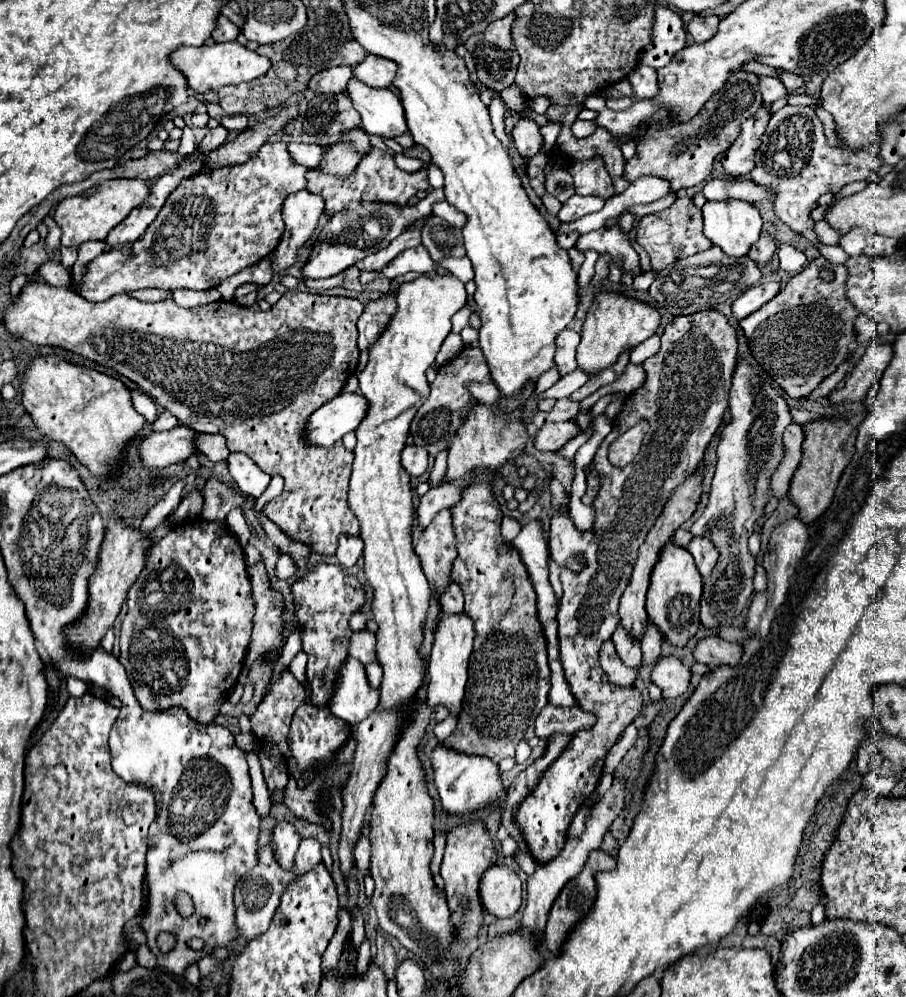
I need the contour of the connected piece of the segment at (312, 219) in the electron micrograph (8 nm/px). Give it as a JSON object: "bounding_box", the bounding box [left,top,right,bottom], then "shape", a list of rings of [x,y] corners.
{"bounding_box":[271,190,323,276],"shape":[[[307,190],[291,194],[283,204],[285,232],[275,252],[271,254],[271,270],[275,276],[285,276],[297,262],[299,250],[307,244],[317,228],[317,220],[323,212],[323,200]]]}

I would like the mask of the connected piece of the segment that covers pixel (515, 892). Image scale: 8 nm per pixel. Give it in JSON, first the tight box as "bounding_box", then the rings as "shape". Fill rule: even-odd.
{"bounding_box":[481,866,523,918],"shape":[[[491,866],[481,878],[481,902],[497,918],[513,916],[523,902],[523,886],[518,875],[507,866]]]}

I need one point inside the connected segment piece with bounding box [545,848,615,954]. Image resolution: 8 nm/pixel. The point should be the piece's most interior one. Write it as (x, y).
(575, 899)

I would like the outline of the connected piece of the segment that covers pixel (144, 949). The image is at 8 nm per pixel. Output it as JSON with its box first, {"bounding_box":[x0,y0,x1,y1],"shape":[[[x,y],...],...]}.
{"bounding_box":[136,944,158,969],"shape":[[[146,944],[138,947],[136,962],[138,965],[149,969],[158,967],[156,956],[151,952]]]}

